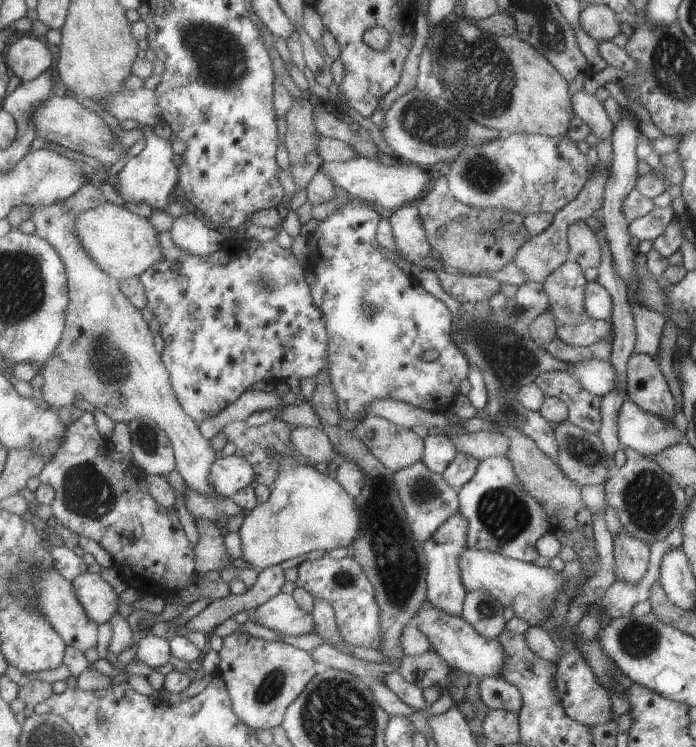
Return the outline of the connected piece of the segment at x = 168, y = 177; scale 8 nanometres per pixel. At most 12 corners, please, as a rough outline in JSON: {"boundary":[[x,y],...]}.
{"boundary":[[146,128],[144,149],[120,170],[123,204],[165,211],[179,157]]}

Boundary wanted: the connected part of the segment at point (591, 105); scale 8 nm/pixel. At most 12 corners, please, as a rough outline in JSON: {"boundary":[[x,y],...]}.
{"boundary":[[583,90],[570,101],[597,141],[612,138],[604,106]]}

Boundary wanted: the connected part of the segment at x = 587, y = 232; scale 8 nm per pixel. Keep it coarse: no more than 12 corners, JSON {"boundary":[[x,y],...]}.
{"boundary":[[584,220],[569,223],[569,258],[597,268],[599,241]]}

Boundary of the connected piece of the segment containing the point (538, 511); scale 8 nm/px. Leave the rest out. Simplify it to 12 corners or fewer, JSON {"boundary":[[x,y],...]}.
{"boundary":[[509,457],[457,487],[468,548],[526,563],[550,517]]}

